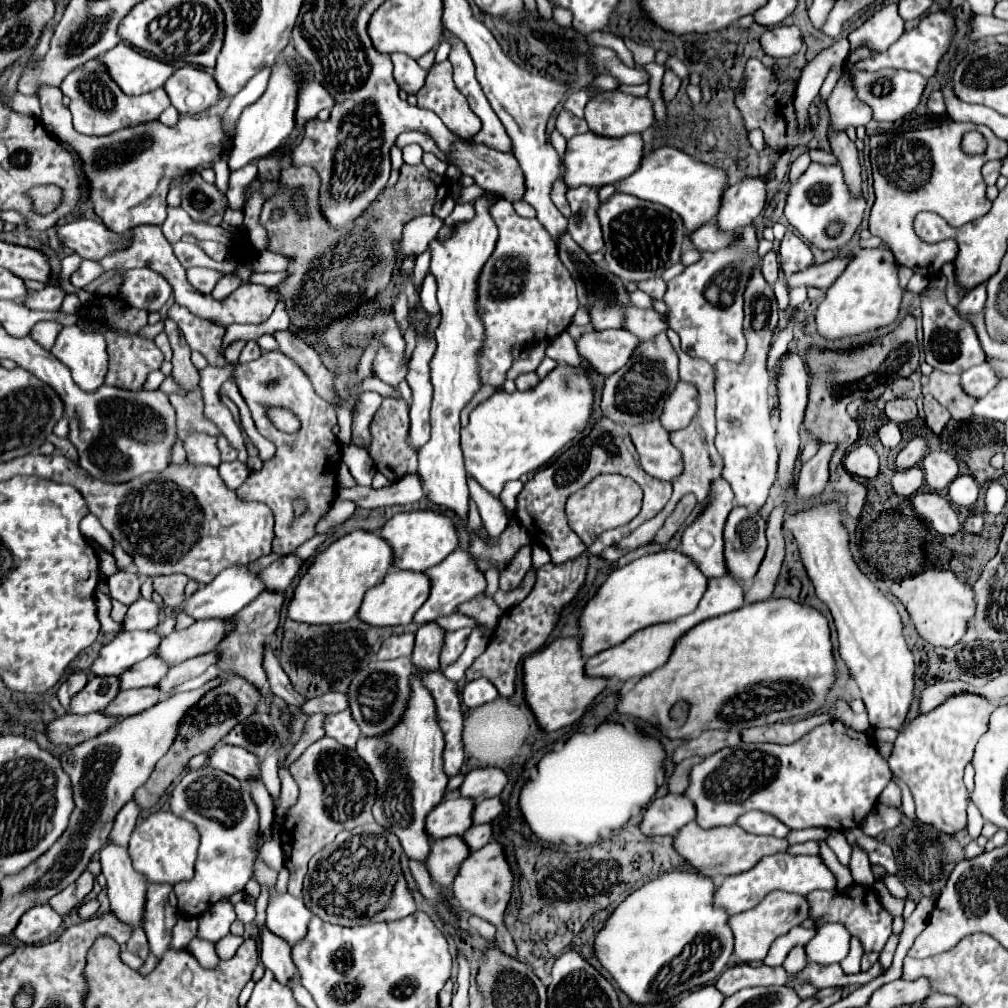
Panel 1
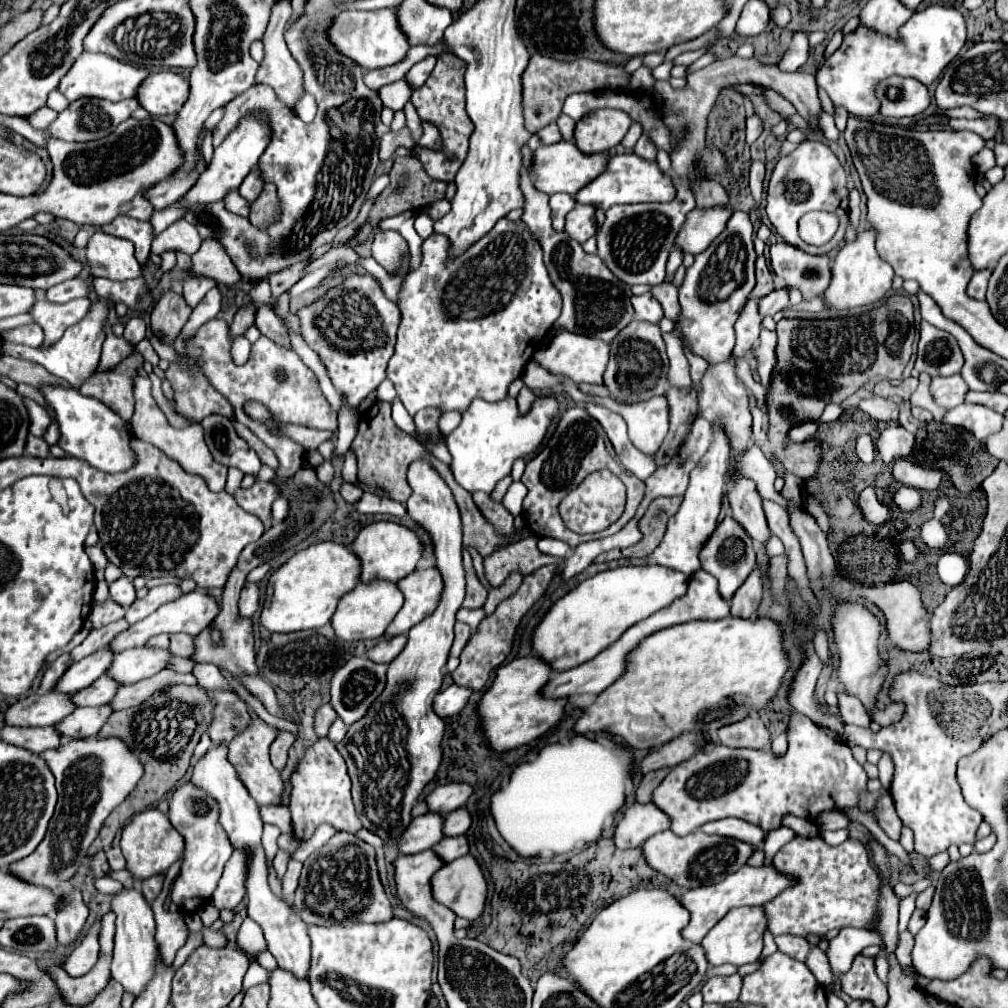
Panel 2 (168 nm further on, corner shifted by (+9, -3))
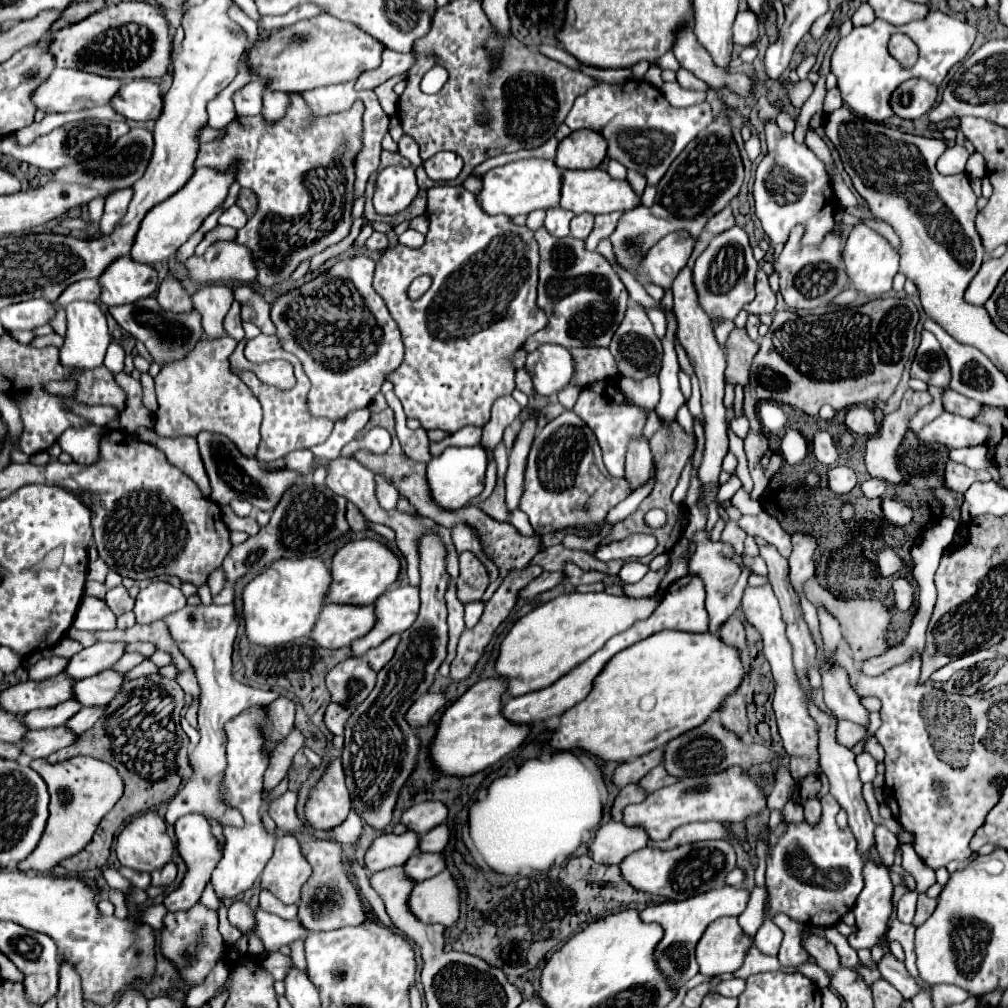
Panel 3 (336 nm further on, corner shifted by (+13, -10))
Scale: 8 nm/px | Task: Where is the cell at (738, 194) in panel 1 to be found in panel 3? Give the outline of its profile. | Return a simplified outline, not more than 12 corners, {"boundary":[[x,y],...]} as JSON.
{"boundary":[[686,230],[662,238],[638,274],[670,288],[688,264],[696,238]]}

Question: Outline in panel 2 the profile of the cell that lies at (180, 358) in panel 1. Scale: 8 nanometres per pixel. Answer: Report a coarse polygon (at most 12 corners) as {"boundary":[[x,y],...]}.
{"boundary":[[166,291],[150,315],[152,329],[172,343],[192,309]]}

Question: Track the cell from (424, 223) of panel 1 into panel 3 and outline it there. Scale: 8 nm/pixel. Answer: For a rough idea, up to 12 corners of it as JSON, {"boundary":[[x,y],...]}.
{"boundary":[[374,232],[366,240],[370,252],[382,252],[388,248],[386,234]]}

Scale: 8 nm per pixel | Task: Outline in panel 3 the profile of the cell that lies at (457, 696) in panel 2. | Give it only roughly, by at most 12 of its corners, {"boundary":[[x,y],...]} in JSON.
{"boundary":[[442,692],[420,696],[406,712],[412,728],[426,726],[444,704]]}

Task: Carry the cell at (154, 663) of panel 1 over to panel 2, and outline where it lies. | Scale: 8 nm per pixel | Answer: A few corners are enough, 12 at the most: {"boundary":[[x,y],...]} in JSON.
{"boundary":[[100,677],[90,687],[74,693],[76,707],[106,705],[116,683]]}

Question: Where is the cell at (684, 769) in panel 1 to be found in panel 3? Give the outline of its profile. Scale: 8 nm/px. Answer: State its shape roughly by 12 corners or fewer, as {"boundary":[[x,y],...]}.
{"boundary":[[638,784],[624,786],[614,800],[612,818],[620,820],[628,804],[642,802],[646,790]]}

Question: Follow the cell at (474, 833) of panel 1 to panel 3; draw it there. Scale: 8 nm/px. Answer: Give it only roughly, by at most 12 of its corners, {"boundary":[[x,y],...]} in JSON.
{"boundary":[[416,852],[404,864],[422,882],[446,868],[444,854]]}

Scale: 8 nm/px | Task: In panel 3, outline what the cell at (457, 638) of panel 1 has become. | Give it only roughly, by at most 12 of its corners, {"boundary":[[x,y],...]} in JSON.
{"boundary":[[456,586],[446,592],[448,602],[448,656],[456,656],[456,644],[464,632],[464,606],[456,598]]}

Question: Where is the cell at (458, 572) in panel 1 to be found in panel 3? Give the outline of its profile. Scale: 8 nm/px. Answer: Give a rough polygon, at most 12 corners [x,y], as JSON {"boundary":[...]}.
{"boundary":[[400,584],[376,600],[378,622],[352,644],[364,656],[418,618],[416,586]]}

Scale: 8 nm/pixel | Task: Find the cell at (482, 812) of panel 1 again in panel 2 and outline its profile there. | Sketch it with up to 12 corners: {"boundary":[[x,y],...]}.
{"boundary":[[462,807],[444,817],[446,837],[464,835],[470,827],[470,815]]}

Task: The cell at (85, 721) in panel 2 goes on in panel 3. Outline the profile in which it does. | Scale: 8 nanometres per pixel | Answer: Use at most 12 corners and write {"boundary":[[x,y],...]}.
{"boundary":[[68,726],[30,730],[22,754],[48,758],[78,736]]}

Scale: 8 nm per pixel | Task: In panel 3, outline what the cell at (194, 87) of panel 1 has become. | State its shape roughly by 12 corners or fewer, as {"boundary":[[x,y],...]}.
{"boundary":[[130,80],[112,98],[128,120],[156,120],[164,94],[152,80]]}

